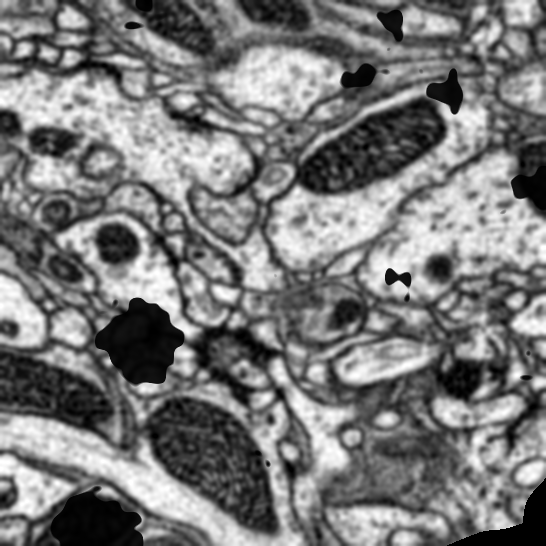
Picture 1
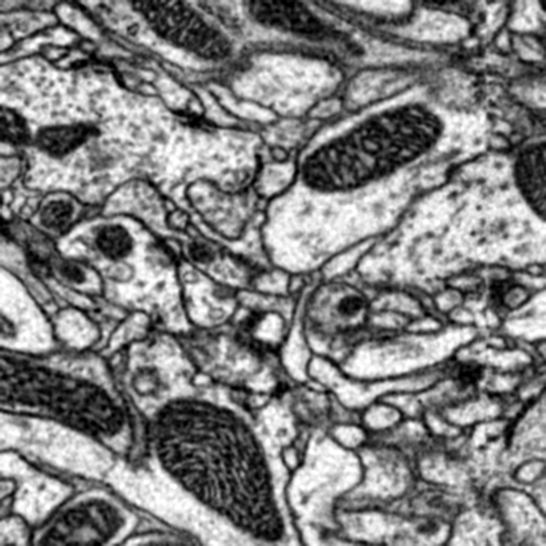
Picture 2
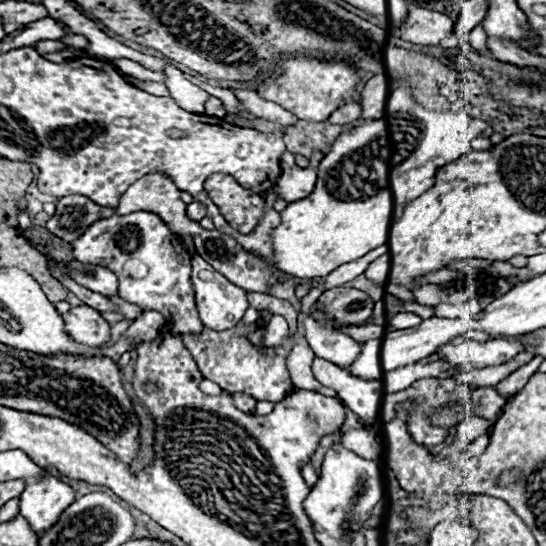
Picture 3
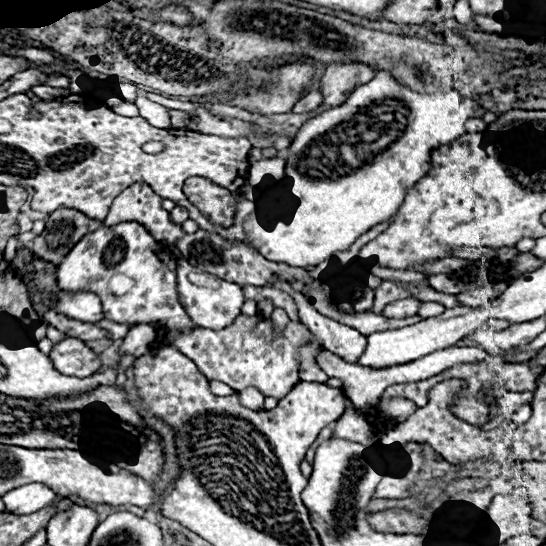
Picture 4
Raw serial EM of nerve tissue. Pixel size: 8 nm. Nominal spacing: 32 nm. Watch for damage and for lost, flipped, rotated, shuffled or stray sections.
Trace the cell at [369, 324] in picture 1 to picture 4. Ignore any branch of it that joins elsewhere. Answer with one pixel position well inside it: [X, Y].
[403, 309]

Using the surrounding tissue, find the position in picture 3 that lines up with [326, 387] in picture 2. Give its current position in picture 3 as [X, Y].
[334, 392]

